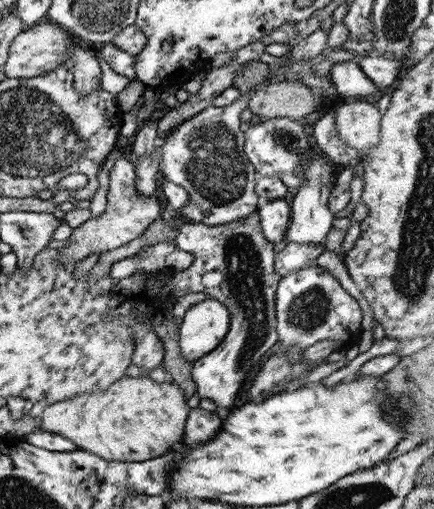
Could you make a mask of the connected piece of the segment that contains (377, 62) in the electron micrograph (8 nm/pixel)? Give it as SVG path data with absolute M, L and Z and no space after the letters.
M365 55L357 59L357 62L364 75L380 89L391 87L397 80L400 67L405 66L405 64L397 63L394 58L383 56Z

